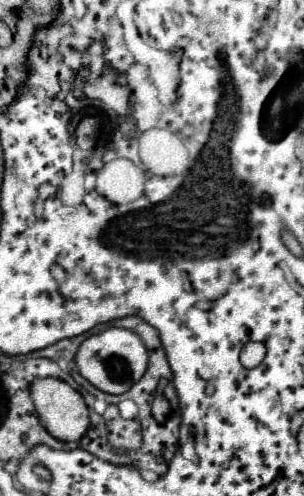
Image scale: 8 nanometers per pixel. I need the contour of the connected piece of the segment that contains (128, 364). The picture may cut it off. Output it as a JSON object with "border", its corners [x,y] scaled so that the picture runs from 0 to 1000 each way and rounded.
{"border":[[[359,659],[319,675],[286,679],[266,696],[260,708],[247,716],[247,732],[260,740],[260,752],[319,784],[365,792],[365,796],[391,796],[424,788],[477,752],[484,744],[484,704],[470,696],[470,688],[457,683],[451,671],[438,671],[431,663],[405,663],[405,659]]]}

